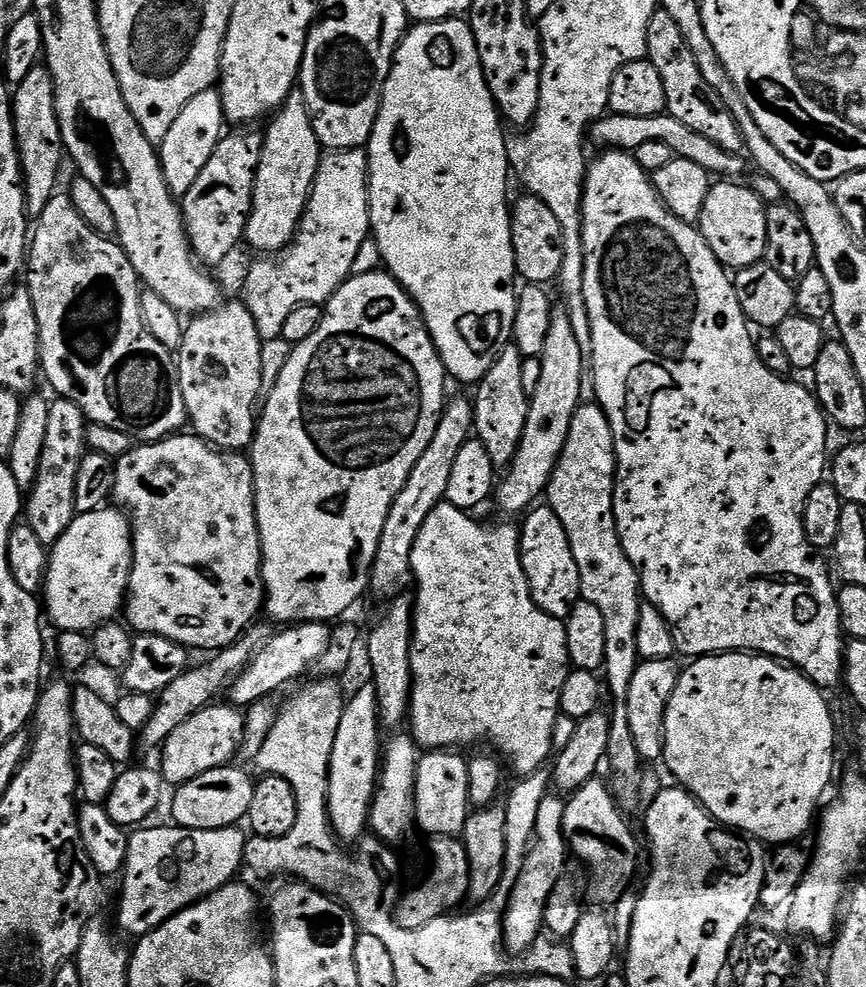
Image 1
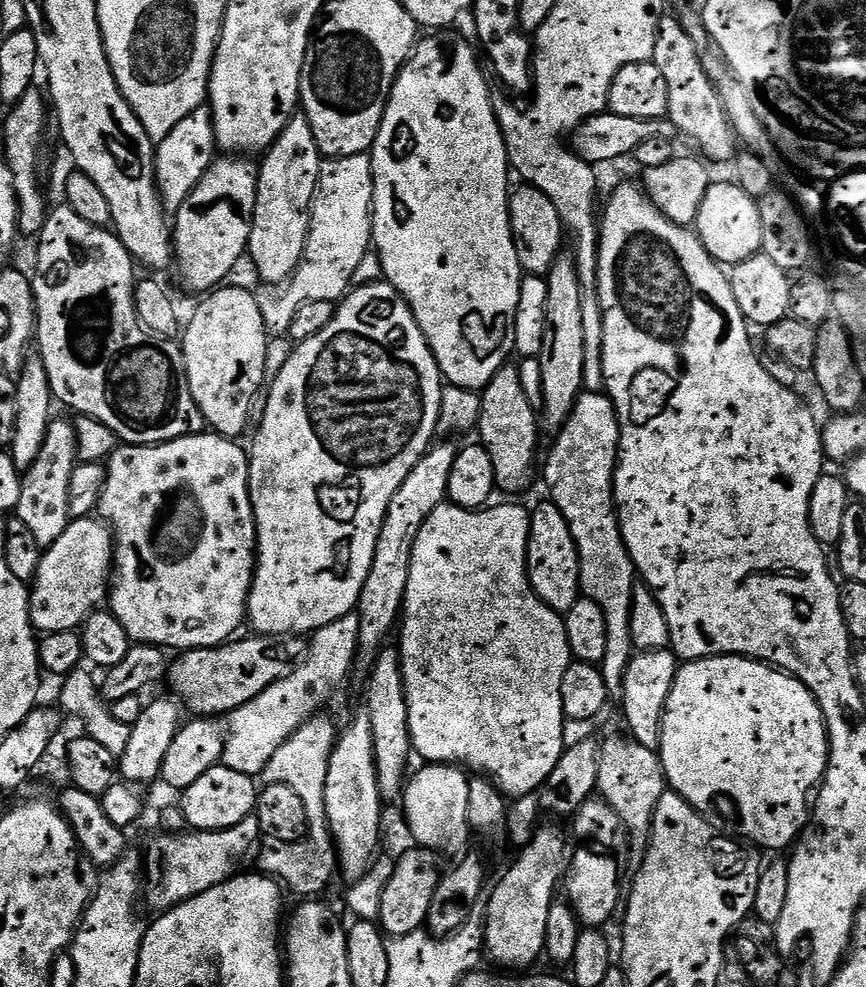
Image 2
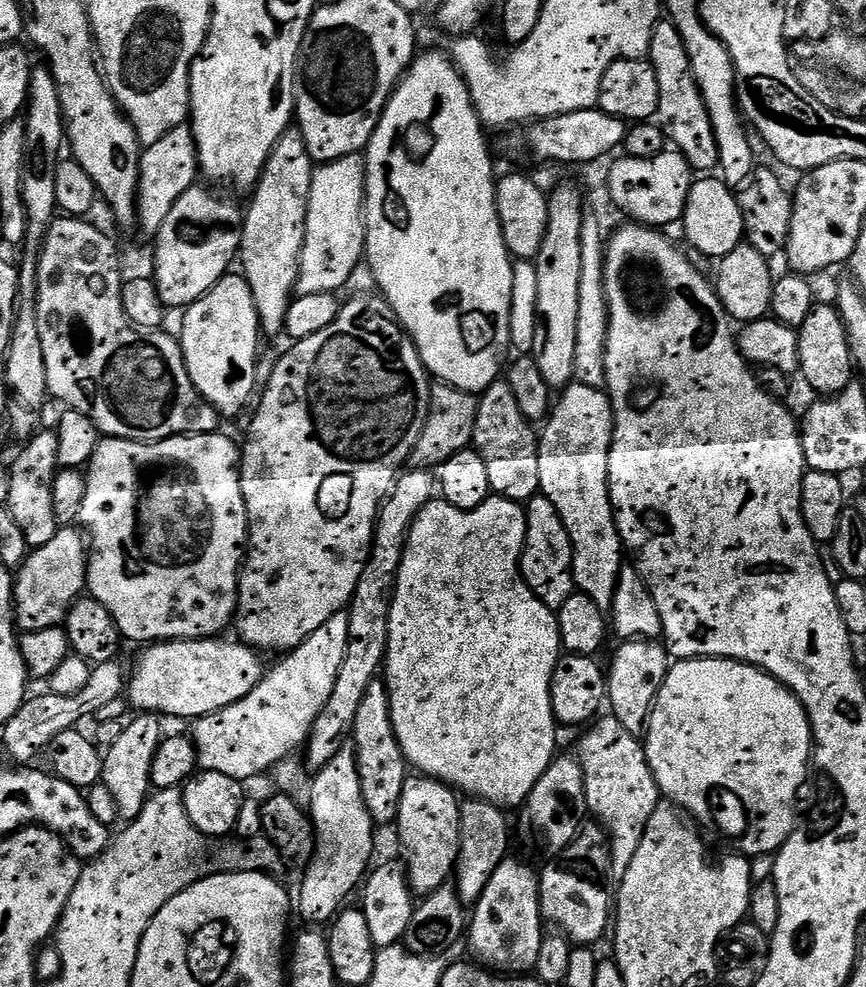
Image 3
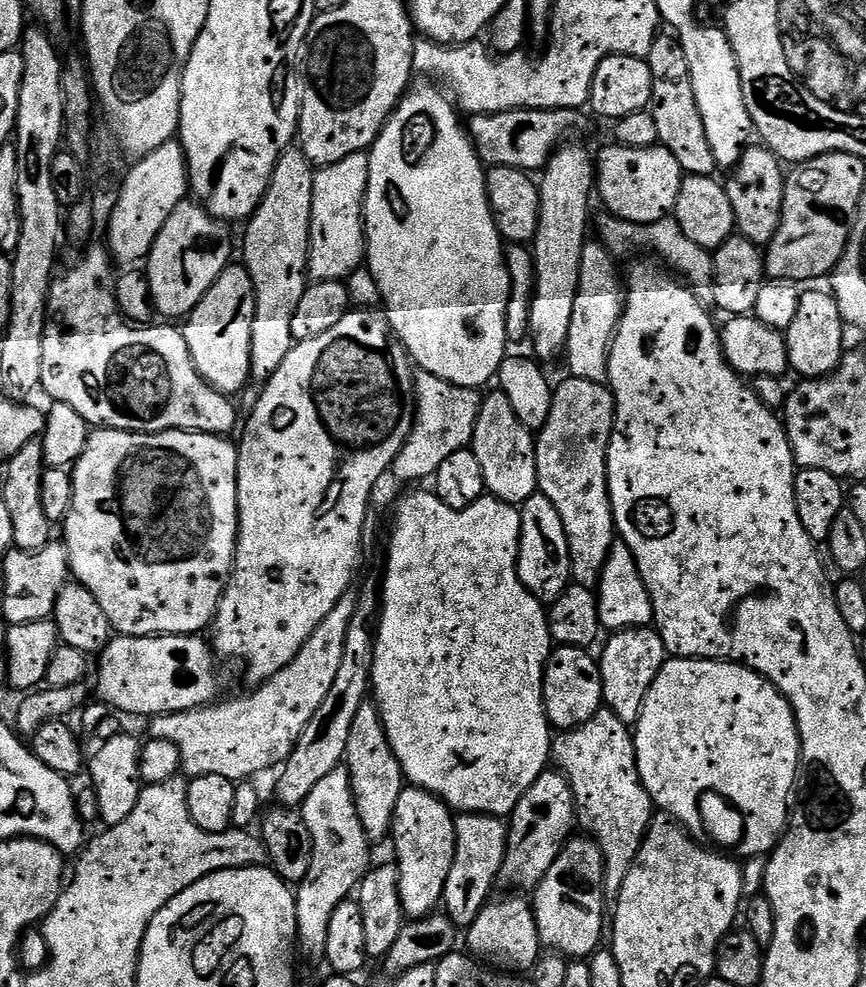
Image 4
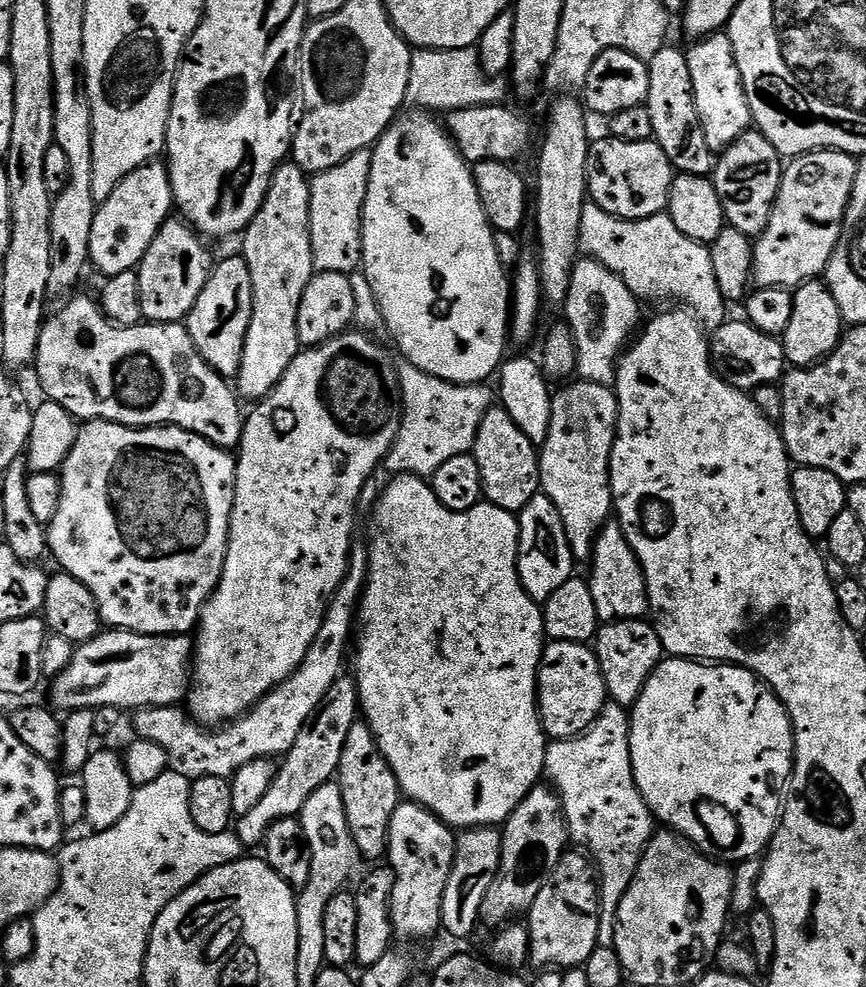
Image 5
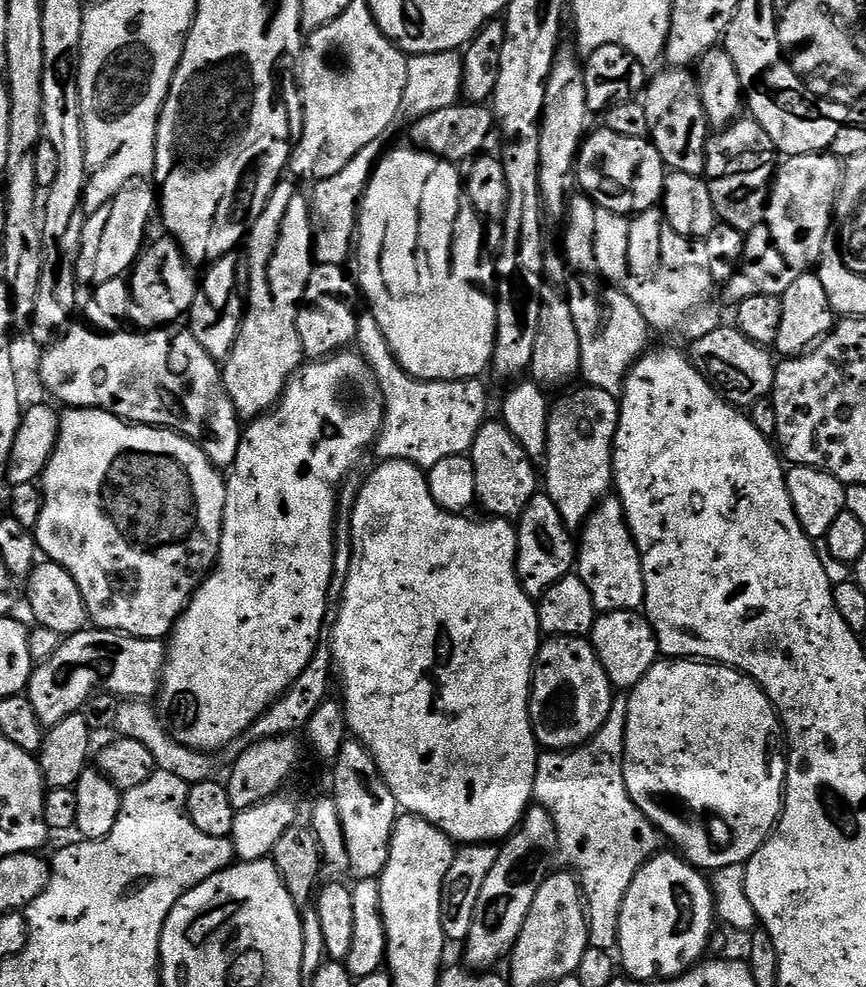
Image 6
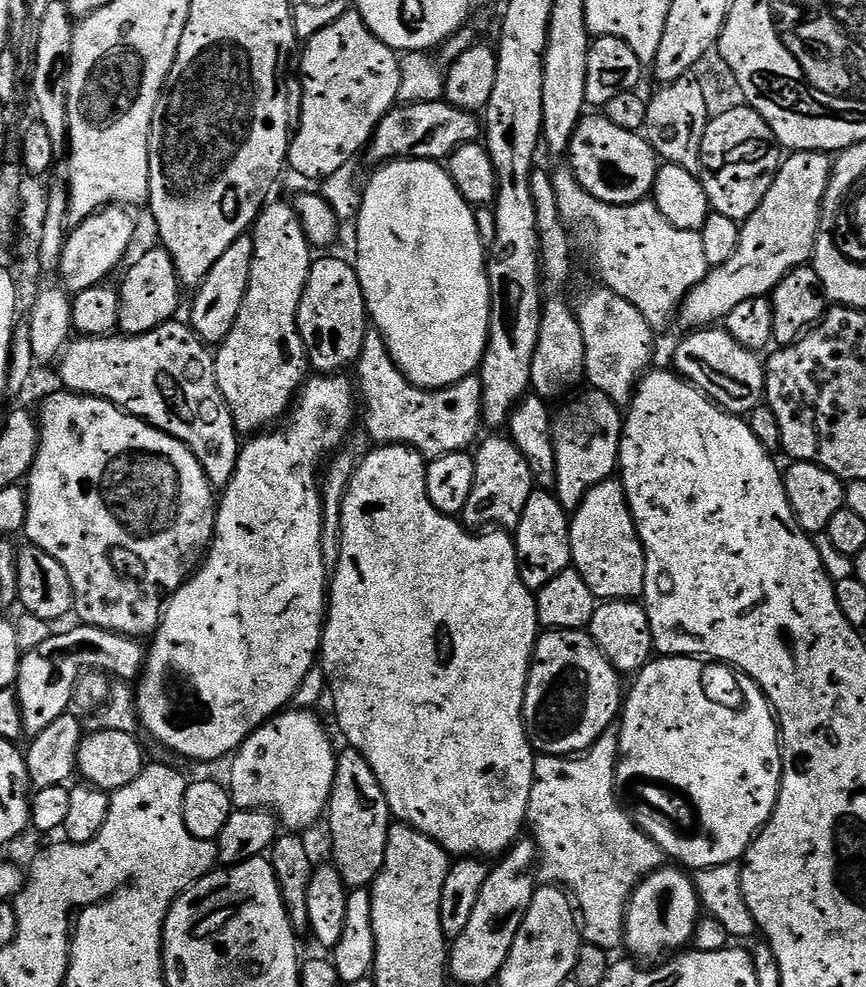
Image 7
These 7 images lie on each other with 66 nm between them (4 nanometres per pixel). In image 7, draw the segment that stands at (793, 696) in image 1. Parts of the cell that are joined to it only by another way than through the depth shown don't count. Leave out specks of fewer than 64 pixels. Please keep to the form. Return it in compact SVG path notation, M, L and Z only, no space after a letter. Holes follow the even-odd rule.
M660 656L648 661L645 668L641 668L635 677L636 685L632 693L627 693L622 704L622 719L618 724L619 754L616 785L623 795L630 794L626 800L629 813L636 826L643 830L651 840L659 846L667 857L678 858L681 865L692 870L722 866L737 863L748 851L756 835L763 830L764 825L772 817L776 809L778 794L780 793L780 779L784 773L784 758L782 755L782 741L778 721L772 706L764 696L764 692L749 676L736 671L735 668L719 662L709 662L695 656Z

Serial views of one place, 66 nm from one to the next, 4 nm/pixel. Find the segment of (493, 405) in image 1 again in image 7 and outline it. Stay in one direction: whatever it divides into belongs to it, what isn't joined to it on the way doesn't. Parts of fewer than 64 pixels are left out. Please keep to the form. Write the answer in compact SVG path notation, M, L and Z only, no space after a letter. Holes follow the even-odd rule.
M488 434L488 437L485 435L479 441L474 452L476 462L474 466L474 490L470 490L470 498L462 513L462 523L469 530L515 530L522 518L526 498L530 498L530 494L534 491L530 462L526 462L526 458L522 458L522 450L518 450L518 446L513 440L507 435L500 435L504 434Z

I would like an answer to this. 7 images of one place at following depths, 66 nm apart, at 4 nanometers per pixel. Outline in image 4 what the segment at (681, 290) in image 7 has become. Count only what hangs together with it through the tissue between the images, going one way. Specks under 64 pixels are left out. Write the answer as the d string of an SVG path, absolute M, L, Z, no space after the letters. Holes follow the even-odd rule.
M604 214L604 217L597 224L595 221L594 228L595 231L596 228L600 231L600 236L598 236L599 243L603 244L612 253L613 257L628 256L635 248L640 248L644 243L648 243L665 260L663 263L673 273L683 277L693 289L711 289L716 283L714 262L712 261L713 253L709 249L698 246L698 242L690 242L690 238L686 238L686 234L682 234L682 226L678 226L675 218L643 225L631 224L625 220L619 220L618 217L611 214Z

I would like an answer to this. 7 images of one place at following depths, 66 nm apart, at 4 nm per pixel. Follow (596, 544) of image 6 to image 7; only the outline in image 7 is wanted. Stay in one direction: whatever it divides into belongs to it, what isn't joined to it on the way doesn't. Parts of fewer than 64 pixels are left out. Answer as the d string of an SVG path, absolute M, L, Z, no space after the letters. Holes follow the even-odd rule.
M609 478L594 486L570 516L571 567L590 586L597 601L636 600L644 595L646 562L644 547L619 479Z

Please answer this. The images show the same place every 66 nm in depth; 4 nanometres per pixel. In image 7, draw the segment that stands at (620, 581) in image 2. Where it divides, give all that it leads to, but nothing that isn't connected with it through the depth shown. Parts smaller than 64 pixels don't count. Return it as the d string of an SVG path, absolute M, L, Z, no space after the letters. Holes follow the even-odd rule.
M588 390L585 396L572 400L559 413L555 413L552 421L552 441L554 442L554 458L556 459L556 483L554 495L564 507L565 512L575 512L584 496L591 488L609 479L617 471L620 462L620 438L624 431L621 409L606 394Z

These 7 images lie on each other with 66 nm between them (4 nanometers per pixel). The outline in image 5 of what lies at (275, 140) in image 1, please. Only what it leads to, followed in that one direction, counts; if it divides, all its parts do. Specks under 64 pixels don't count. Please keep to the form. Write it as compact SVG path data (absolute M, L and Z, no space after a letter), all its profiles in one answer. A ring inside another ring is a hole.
M285 162L272 176L266 198L258 214L248 223L242 233L244 249L242 255L246 266L250 266L250 282L254 286L254 302L250 326L246 330L246 342L242 350L240 369L234 377L235 387L245 401L259 402L269 396L278 382L290 370L290 362L299 356L302 345L298 338L298 306L302 294L314 275L312 266L312 243L310 242L310 176L295 162Z

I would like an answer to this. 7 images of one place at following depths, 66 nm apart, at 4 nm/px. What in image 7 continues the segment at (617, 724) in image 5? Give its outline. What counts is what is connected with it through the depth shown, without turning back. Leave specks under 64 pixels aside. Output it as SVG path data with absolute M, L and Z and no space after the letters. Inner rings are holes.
M610 727L586 752L574 756L537 755L528 803L527 823L530 828L532 824L531 835L538 849L539 879L552 886L563 886L571 893L582 921L583 939L605 950L624 944L624 918L628 915L632 891L666 860L662 849L636 826L623 807L620 809L622 800L616 785L619 742L617 729Z

